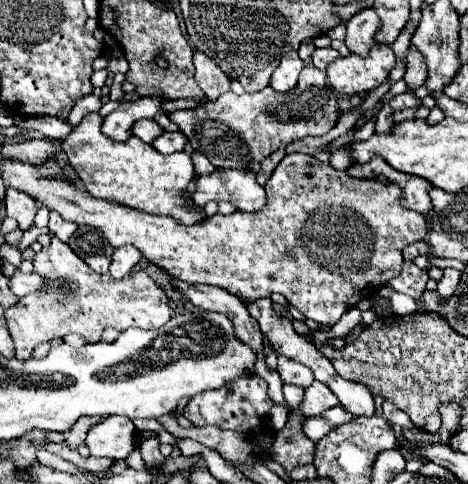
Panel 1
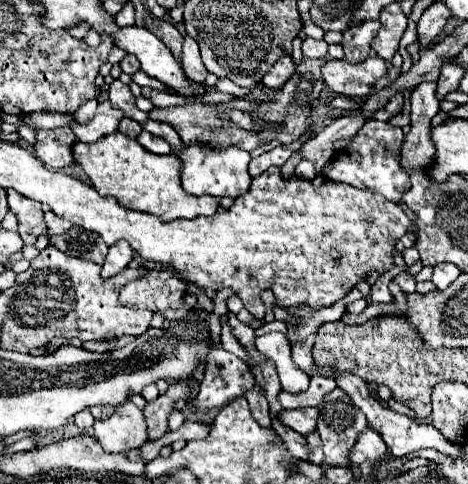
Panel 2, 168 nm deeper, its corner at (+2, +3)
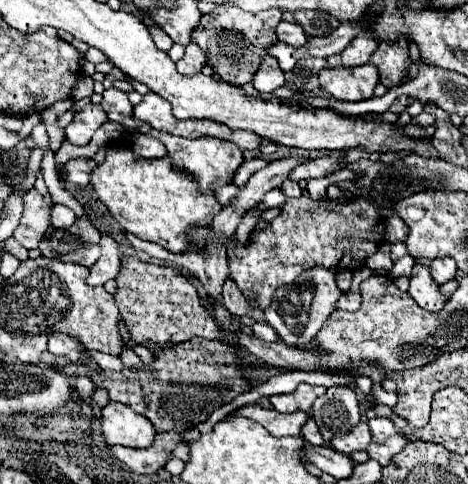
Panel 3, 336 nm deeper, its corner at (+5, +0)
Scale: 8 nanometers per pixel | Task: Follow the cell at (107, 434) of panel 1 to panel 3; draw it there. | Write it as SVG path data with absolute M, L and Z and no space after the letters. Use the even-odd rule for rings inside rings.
M109 403L101 411L101 427L103 437L111 445L123 447L149 447L153 443L155 431L147 417L135 413L131 407L123 403Z

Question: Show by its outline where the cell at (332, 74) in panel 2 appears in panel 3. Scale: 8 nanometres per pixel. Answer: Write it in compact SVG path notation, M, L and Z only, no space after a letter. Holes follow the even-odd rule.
M371 63L361 67L321 69L319 83L339 101L363 101L373 97L373 89L379 83L379 71Z

